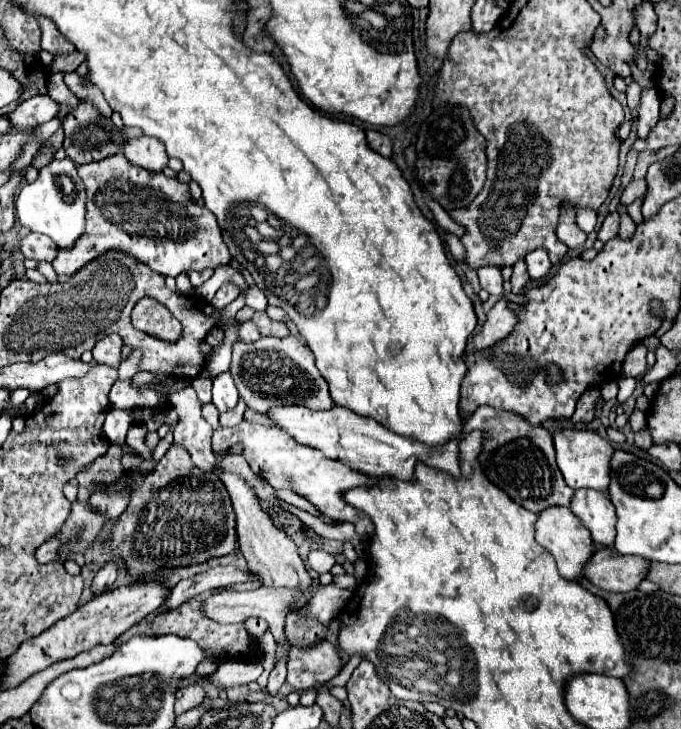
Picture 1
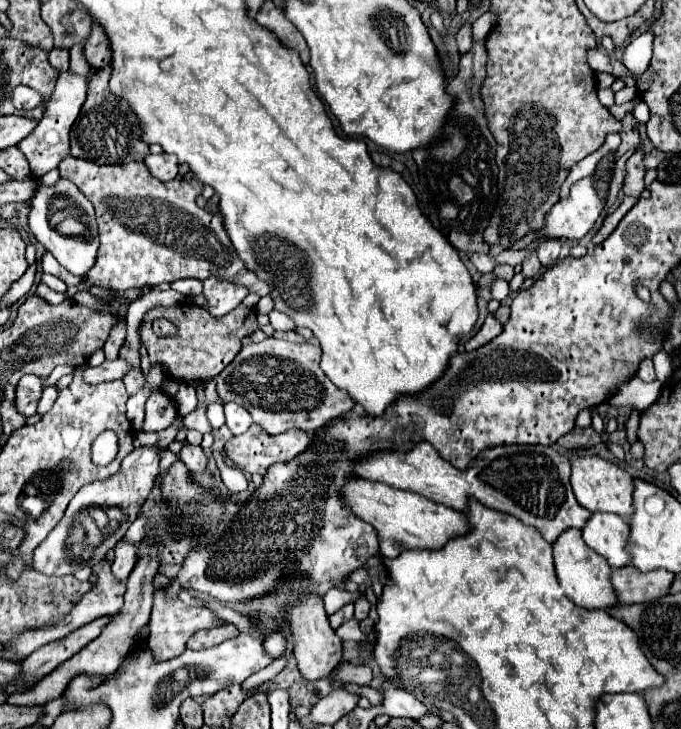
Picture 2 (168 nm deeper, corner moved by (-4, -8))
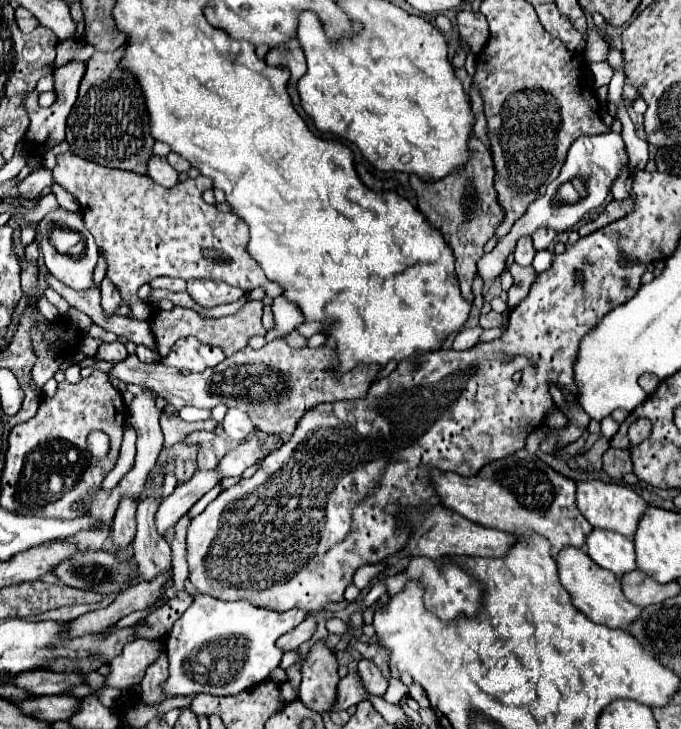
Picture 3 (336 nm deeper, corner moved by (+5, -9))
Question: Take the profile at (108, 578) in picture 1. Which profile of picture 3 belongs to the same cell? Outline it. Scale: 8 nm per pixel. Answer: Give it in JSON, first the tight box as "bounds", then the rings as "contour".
{"bounds":[112,498,136,550],"contour":[[[122,498],[116,516],[114,516],[114,524],[112,524],[112,546],[116,550],[126,548],[136,534],[136,504],[130,498]]]}

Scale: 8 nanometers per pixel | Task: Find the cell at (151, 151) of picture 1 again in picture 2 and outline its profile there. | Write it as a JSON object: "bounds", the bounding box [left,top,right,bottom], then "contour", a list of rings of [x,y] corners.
{"bounds":[145,153,179,181],"contour":[[[161,153],[161,155],[147,155],[145,157],[145,165],[149,167],[149,171],[153,173],[153,177],[157,177],[159,181],[173,181],[179,173],[179,163],[177,157],[169,155],[169,153]]]}

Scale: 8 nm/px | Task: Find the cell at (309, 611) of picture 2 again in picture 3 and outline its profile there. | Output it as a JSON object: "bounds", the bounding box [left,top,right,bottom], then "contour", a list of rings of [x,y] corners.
{"bounds":[300,640,338,712],"contour":[[[324,640],[312,644],[310,652],[302,660],[302,684],[300,684],[300,700],[316,710],[328,712],[336,698],[338,684],[338,662],[334,652],[326,646]]]}

